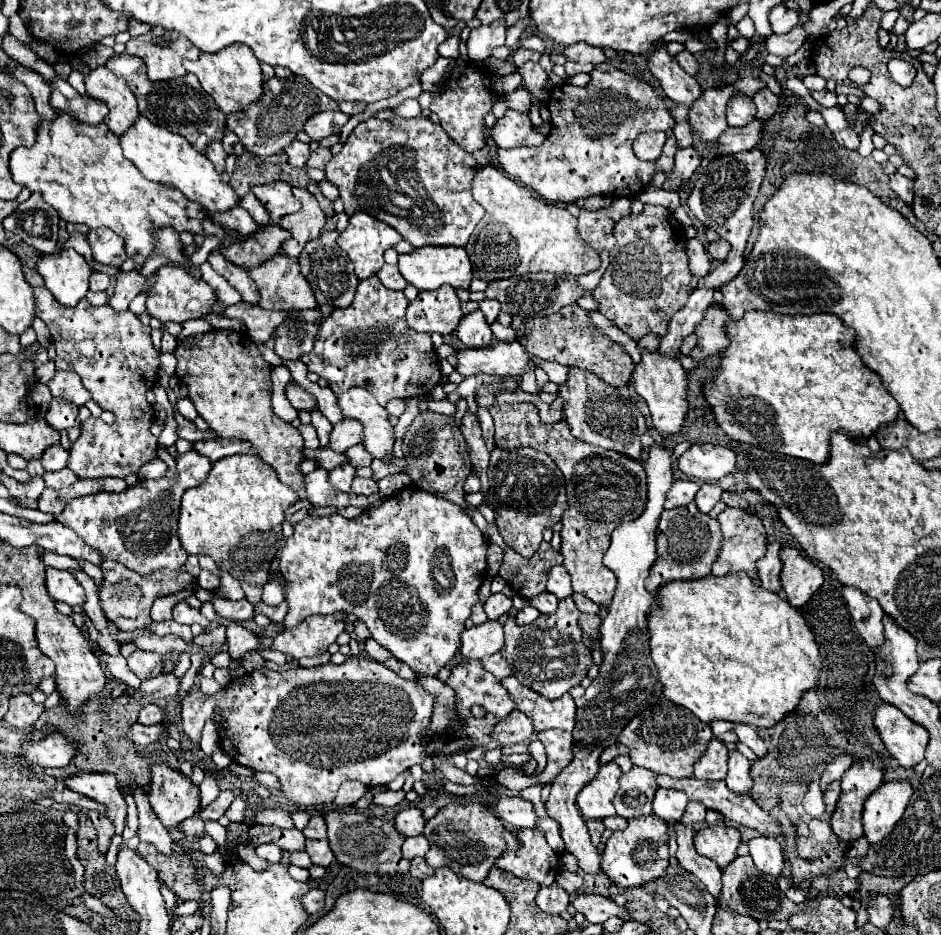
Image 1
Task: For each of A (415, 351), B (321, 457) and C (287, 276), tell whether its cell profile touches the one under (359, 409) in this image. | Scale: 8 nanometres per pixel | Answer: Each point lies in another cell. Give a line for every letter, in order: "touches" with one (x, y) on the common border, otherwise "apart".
A: touches (365, 390)
B: apart
C: apart

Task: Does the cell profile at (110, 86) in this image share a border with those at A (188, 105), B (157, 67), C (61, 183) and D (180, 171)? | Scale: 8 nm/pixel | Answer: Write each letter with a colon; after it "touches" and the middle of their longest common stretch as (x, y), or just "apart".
A: touches (127, 86)
B: apart
C: touches (109, 129)
D: touches (129, 125)

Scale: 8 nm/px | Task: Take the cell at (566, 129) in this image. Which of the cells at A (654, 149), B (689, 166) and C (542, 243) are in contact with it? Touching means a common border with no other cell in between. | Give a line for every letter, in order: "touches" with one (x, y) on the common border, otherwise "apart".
A: touches (635, 139)
B: touches (674, 164)
C: touches (526, 186)

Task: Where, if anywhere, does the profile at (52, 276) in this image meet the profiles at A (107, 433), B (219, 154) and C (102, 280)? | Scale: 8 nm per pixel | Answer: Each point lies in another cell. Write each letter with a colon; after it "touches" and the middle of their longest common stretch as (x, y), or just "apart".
A: touches (53, 293)
B: apart
C: touches (88, 281)

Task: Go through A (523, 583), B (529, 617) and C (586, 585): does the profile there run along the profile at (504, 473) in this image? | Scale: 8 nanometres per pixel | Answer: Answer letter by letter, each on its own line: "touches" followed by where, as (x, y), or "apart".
A: touches (524, 556)
B: apart
C: touches (553, 462)

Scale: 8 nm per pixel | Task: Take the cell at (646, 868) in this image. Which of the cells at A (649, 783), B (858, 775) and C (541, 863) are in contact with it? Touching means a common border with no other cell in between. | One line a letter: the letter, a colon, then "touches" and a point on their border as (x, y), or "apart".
A: touches (639, 816)
B: apart
C: apart

